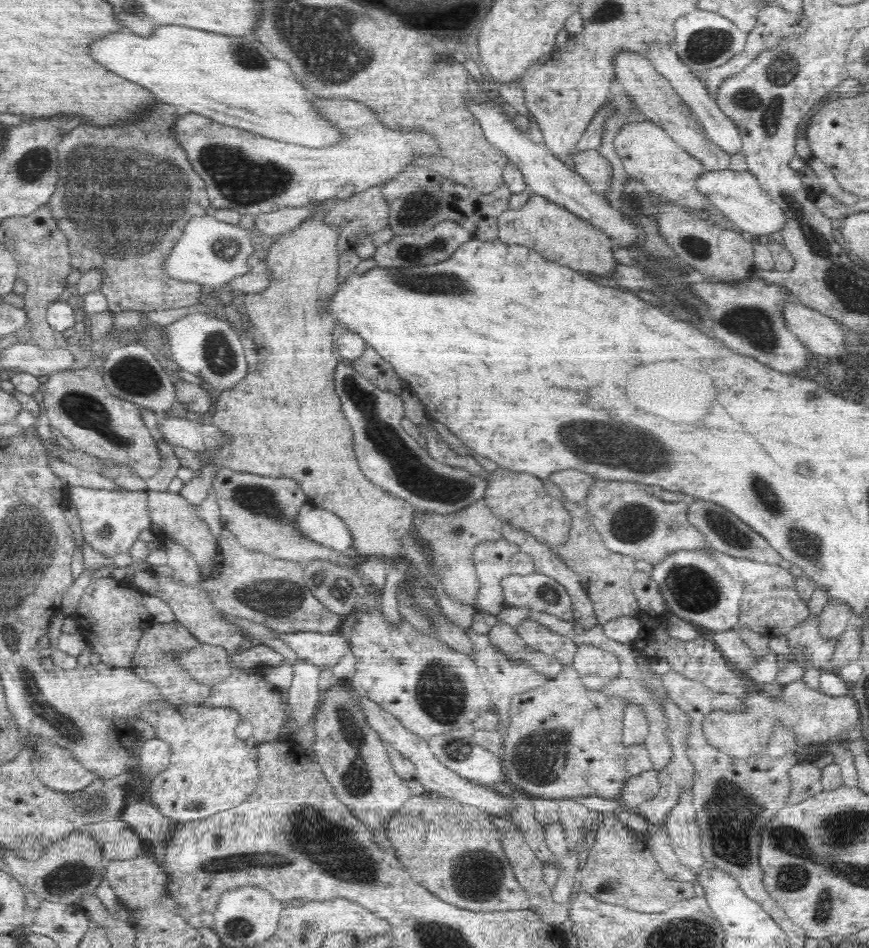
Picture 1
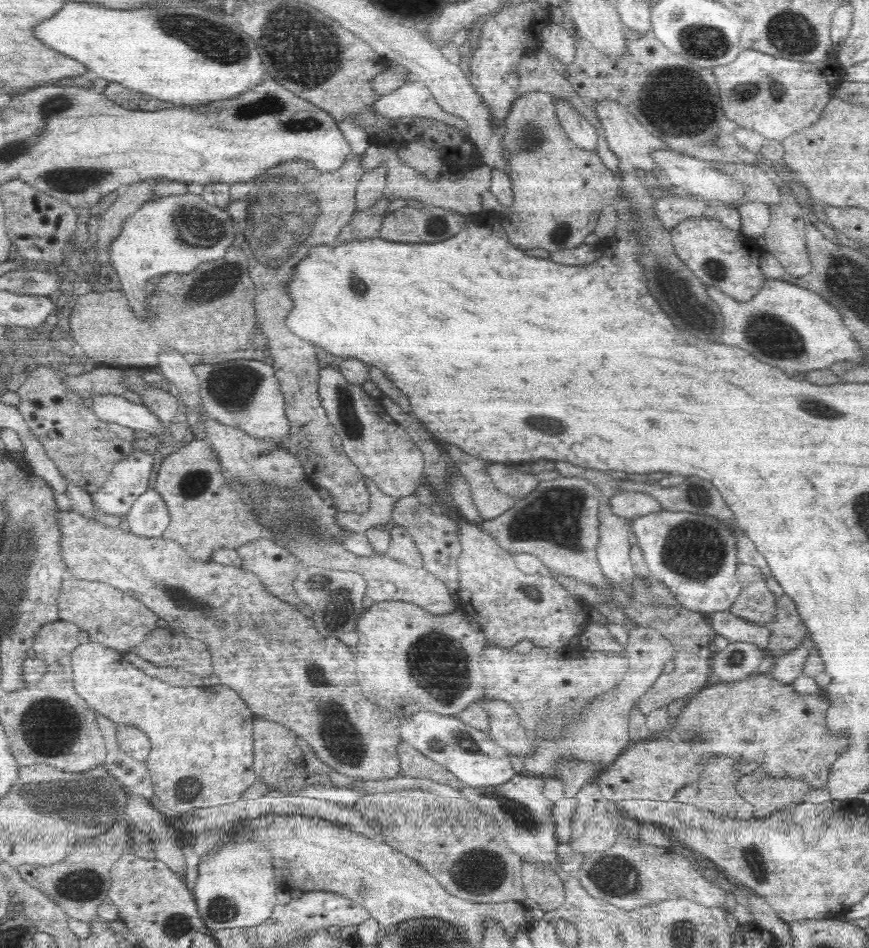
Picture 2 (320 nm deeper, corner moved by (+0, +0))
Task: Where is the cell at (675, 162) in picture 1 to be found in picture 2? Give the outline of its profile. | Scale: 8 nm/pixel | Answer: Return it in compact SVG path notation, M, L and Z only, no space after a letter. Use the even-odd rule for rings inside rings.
M604 99L594 102L594 105L596 114L605 131L608 147L613 150L616 157L622 160L628 168L640 173L642 176L647 172L656 171L657 165L652 159L652 151L668 149L668 145L656 138L656 136L648 134L629 109L619 102Z

